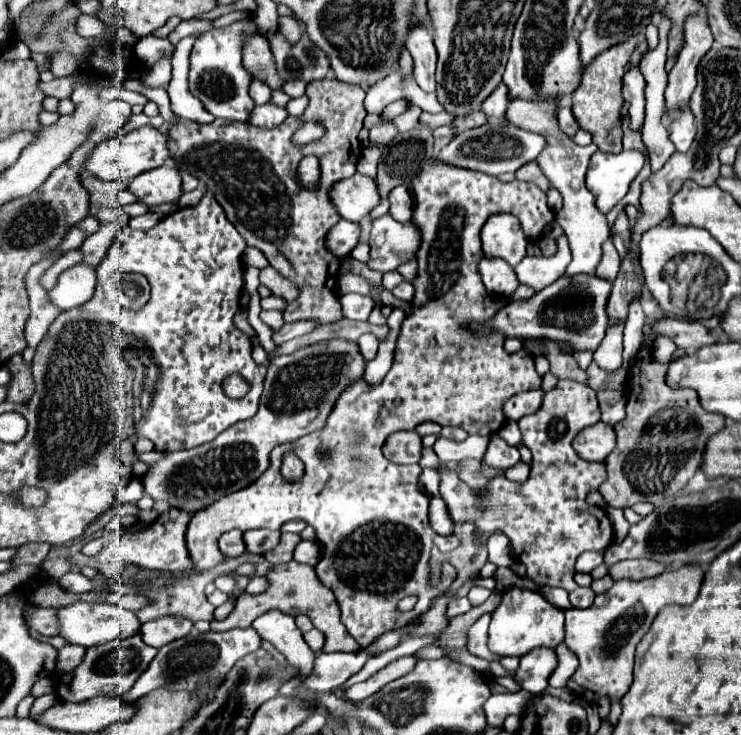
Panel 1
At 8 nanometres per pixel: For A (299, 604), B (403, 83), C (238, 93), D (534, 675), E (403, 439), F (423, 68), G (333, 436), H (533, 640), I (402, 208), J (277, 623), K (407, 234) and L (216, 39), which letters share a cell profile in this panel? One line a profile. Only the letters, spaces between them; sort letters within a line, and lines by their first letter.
A
B
C L
D
E
F
G
H
I
J
K

